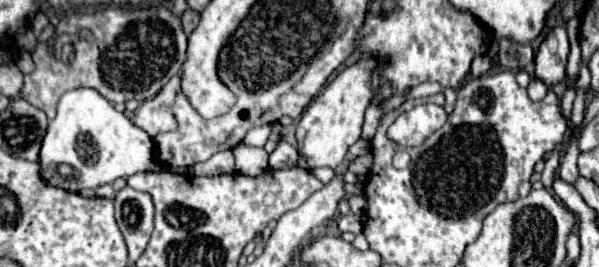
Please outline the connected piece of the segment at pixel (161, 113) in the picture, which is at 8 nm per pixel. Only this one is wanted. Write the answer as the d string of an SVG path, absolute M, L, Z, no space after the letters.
M176 75L166 83L166 87L154 99L146 99L134 111L134 123L152 137L156 137L158 133L176 131L176 117L172 115L172 103L178 93L178 87L180 77Z

